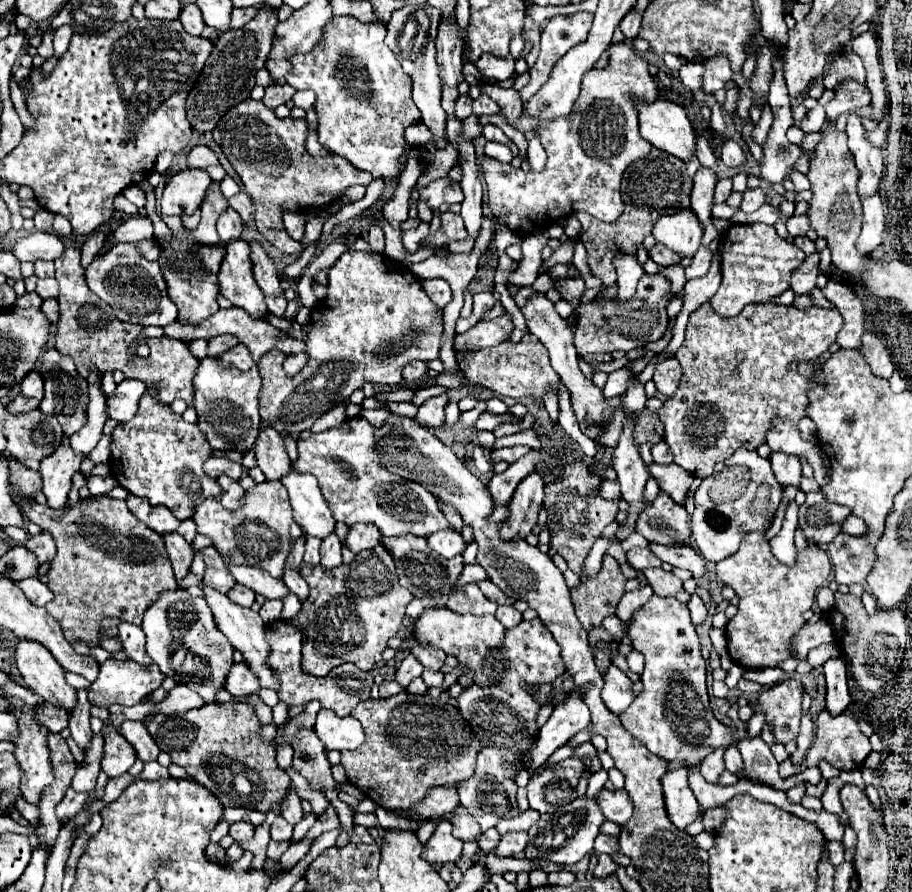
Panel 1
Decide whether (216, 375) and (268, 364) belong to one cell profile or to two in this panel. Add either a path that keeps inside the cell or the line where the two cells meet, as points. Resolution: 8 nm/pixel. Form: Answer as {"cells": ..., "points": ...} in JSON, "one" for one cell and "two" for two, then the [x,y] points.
{"cells":"two","points":[[255,367],[257,367],[260,376],[262,377],[262,387],[260,388],[260,393],[258,394],[259,413],[262,426]]}

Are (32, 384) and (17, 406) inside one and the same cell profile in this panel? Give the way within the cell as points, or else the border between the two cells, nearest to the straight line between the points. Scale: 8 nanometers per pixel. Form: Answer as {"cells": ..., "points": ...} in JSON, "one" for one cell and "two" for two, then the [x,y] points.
{"cells":"two","points":[[20,395],[25,396],[26,398],[36,399],[40,401]]}

